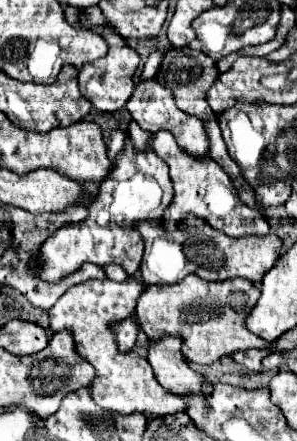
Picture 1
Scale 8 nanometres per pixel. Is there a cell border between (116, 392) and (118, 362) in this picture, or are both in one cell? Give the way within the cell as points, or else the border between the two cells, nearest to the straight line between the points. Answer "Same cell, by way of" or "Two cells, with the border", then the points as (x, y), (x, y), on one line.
Same cell, by way of (114, 378)

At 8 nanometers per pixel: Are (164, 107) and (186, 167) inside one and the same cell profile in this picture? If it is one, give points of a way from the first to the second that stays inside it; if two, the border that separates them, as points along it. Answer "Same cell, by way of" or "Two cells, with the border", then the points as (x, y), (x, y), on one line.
Two cells, with the border (132, 119), (146, 133), (157, 133), (161, 130), (170, 132), (175, 137), (179, 148), (185, 154), (189, 154), (190, 157), (199, 160), (210, 159)

